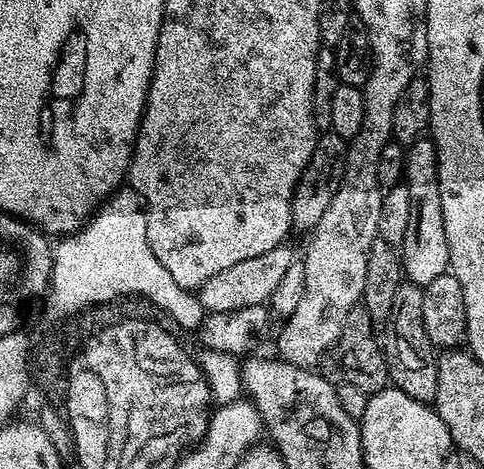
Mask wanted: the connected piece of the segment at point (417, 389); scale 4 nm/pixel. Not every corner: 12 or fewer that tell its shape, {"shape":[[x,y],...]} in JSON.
{"shape":[[399,285],[385,321],[387,371],[409,398],[434,401],[439,356],[423,288]]}

